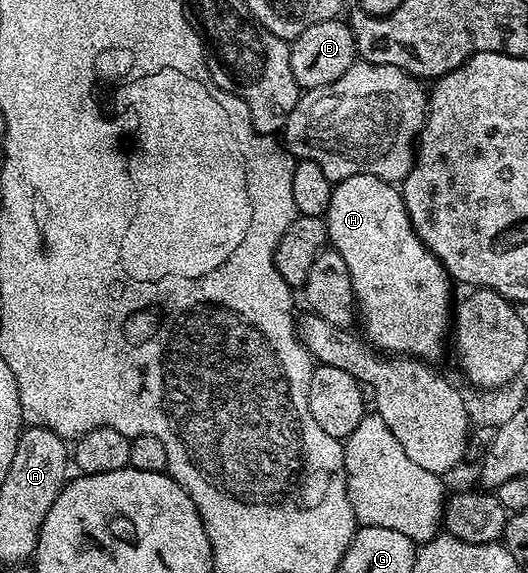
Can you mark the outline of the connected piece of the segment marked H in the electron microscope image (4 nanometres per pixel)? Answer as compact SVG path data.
M353 175L349 179L338 182L332 188L331 198L329 199L329 207L325 214L327 222L327 240L330 248L336 249L341 255L341 259L345 259L345 267L349 267L349 279L351 286L355 292L355 304L357 306L357 317L363 321L362 336L366 342L375 347L379 351L386 351L391 355L410 355L414 358L426 359L428 362L435 363L439 357L439 352L443 349L443 336L448 336L449 326L453 321L453 301L451 305L451 288L453 282L447 275L447 269L438 259L431 253L429 247L425 247L425 243L417 235L417 231L413 227L413 223L407 214L407 208L403 202L402 192L392 182L382 181L373 175Z

